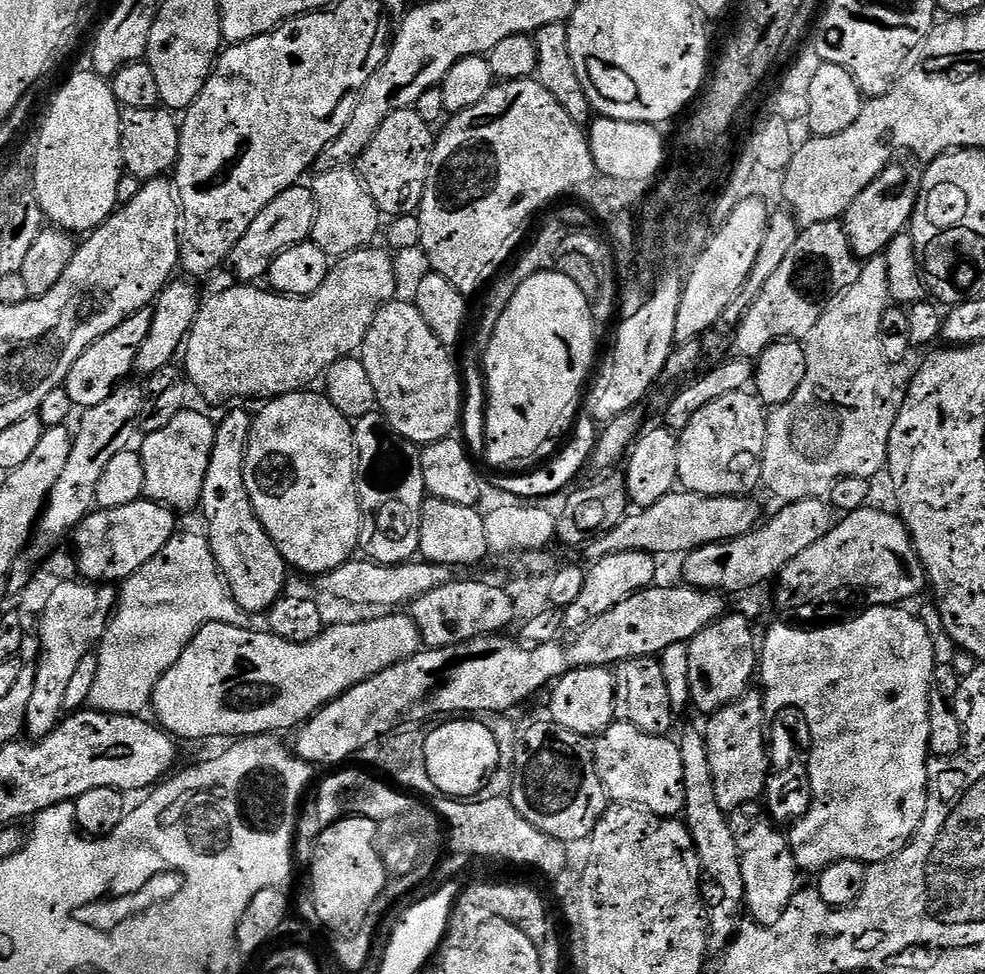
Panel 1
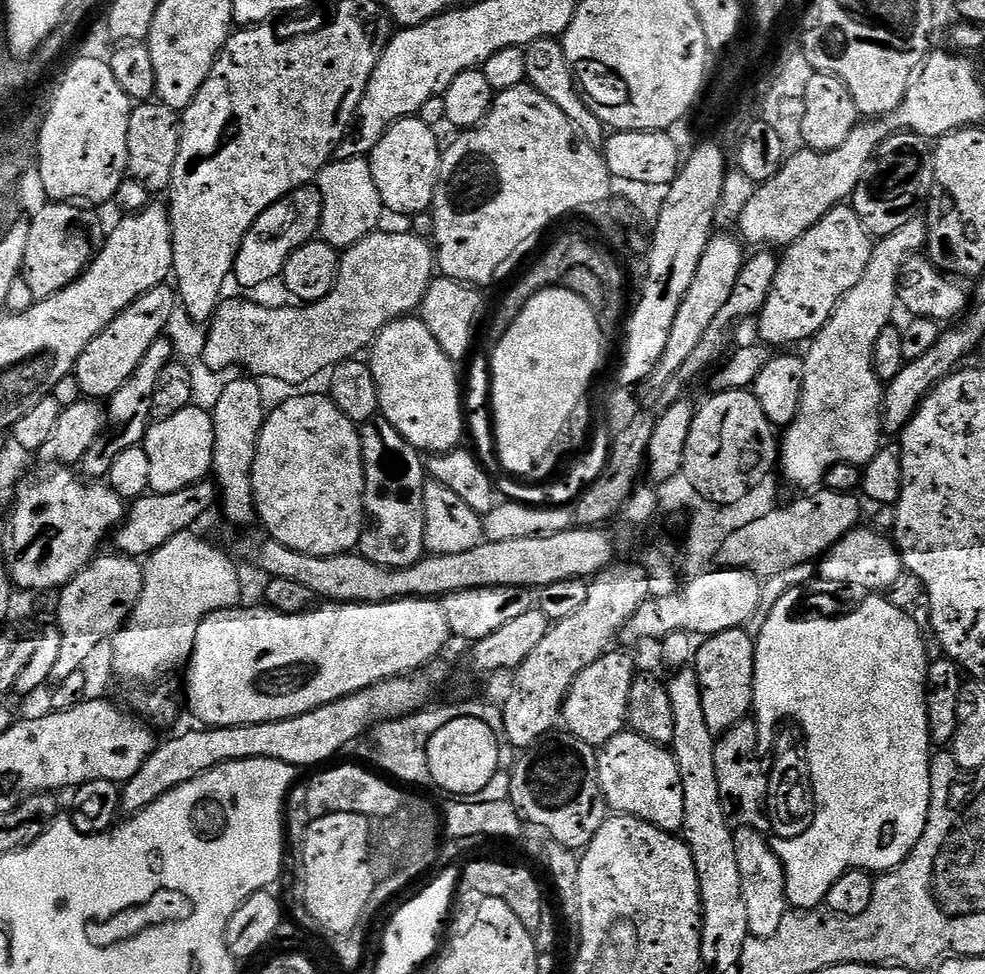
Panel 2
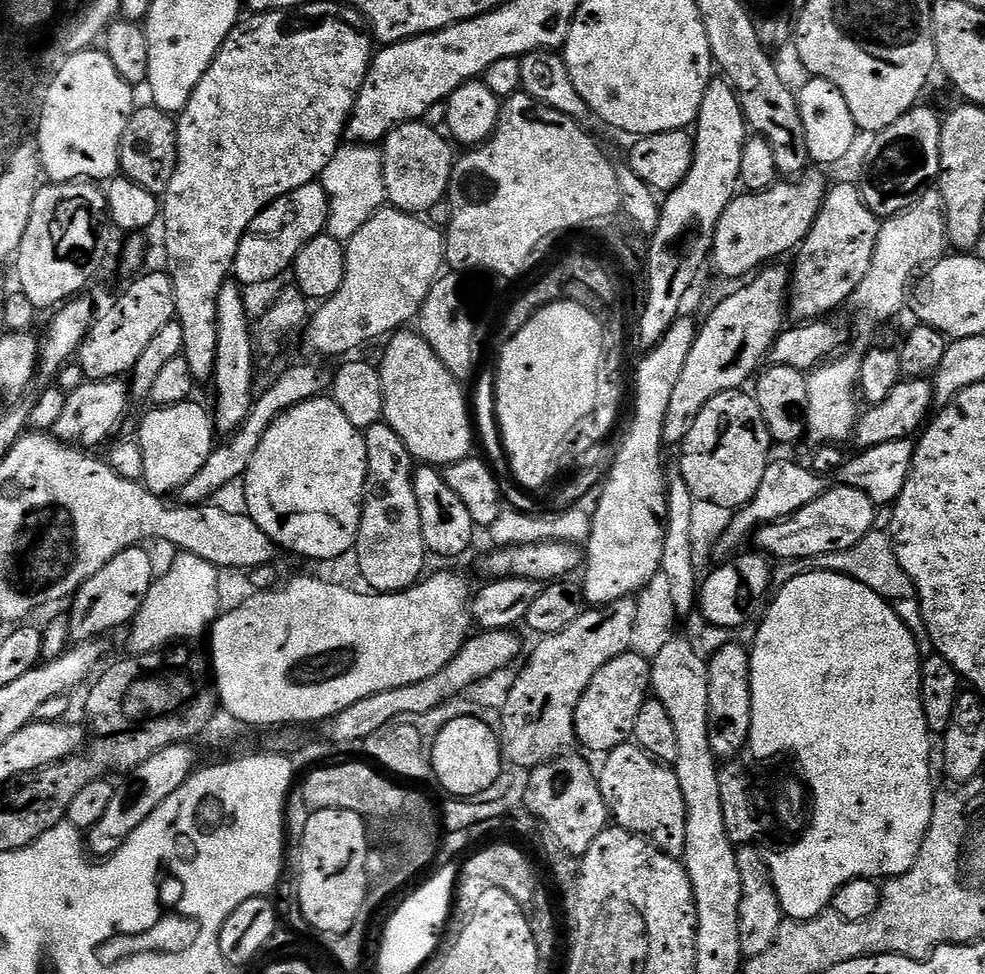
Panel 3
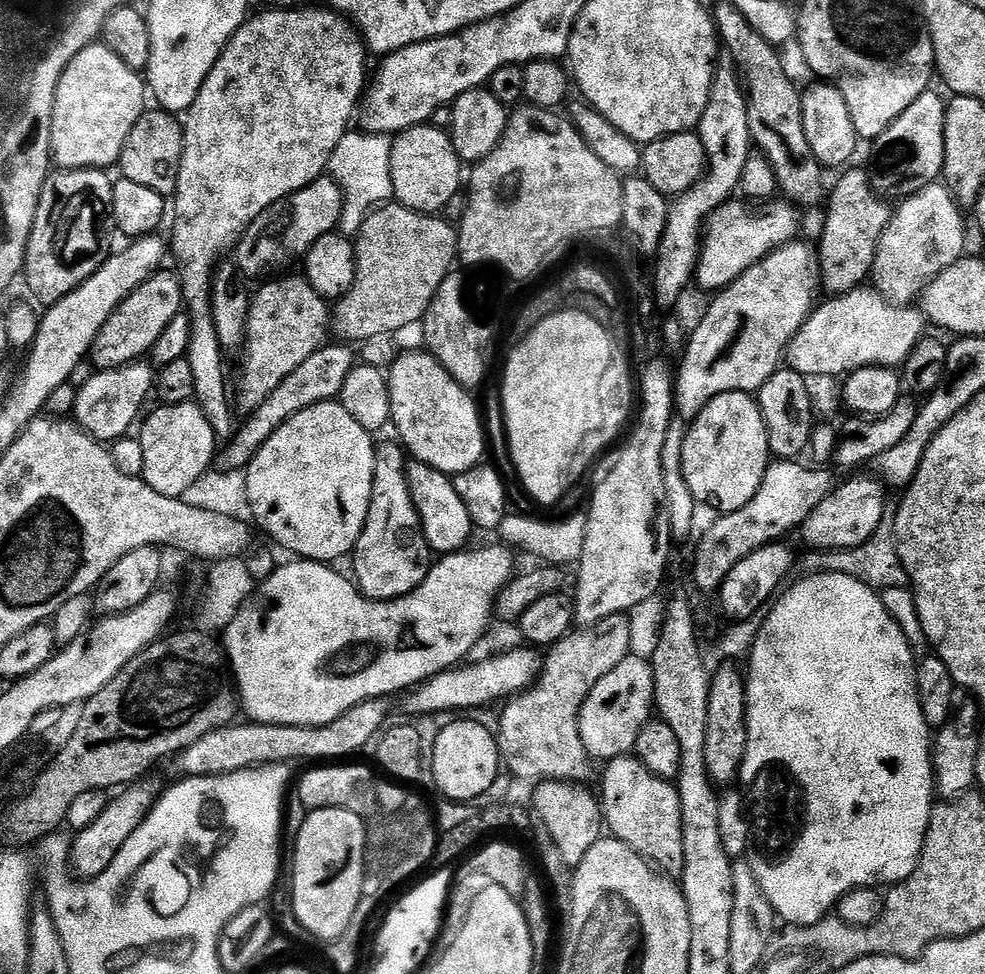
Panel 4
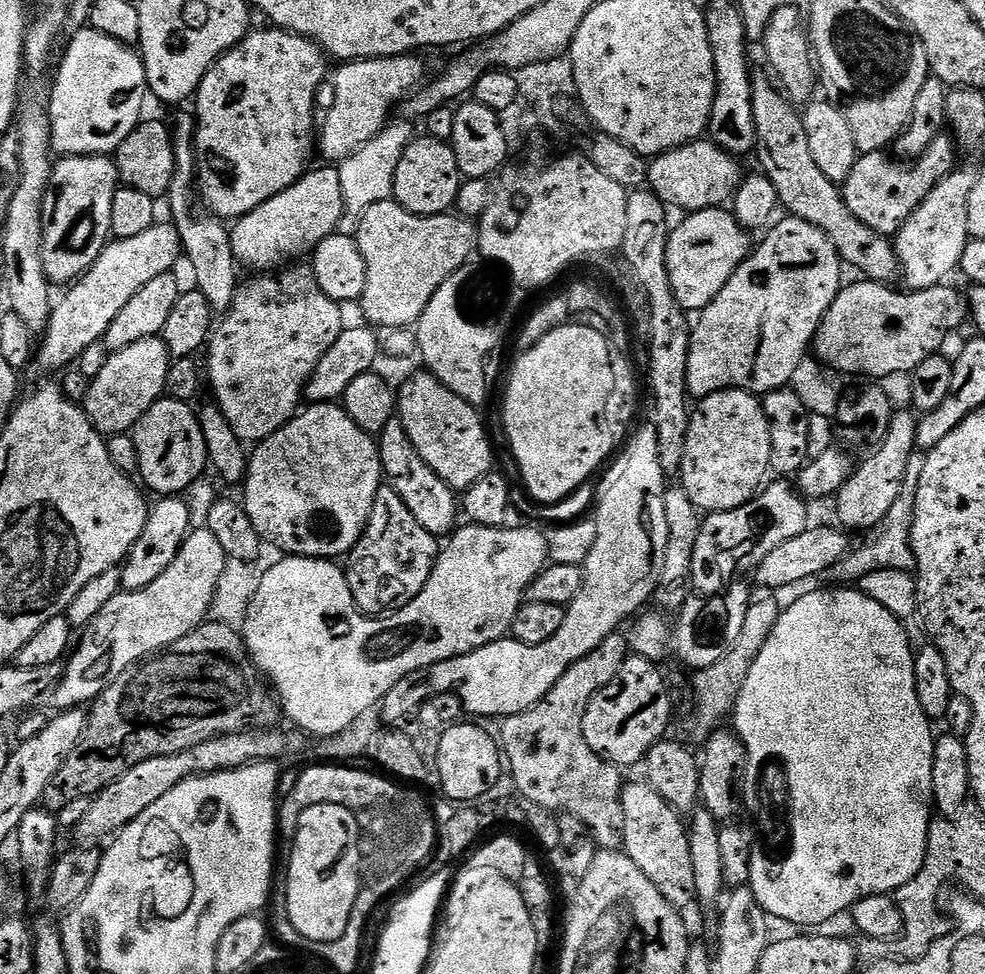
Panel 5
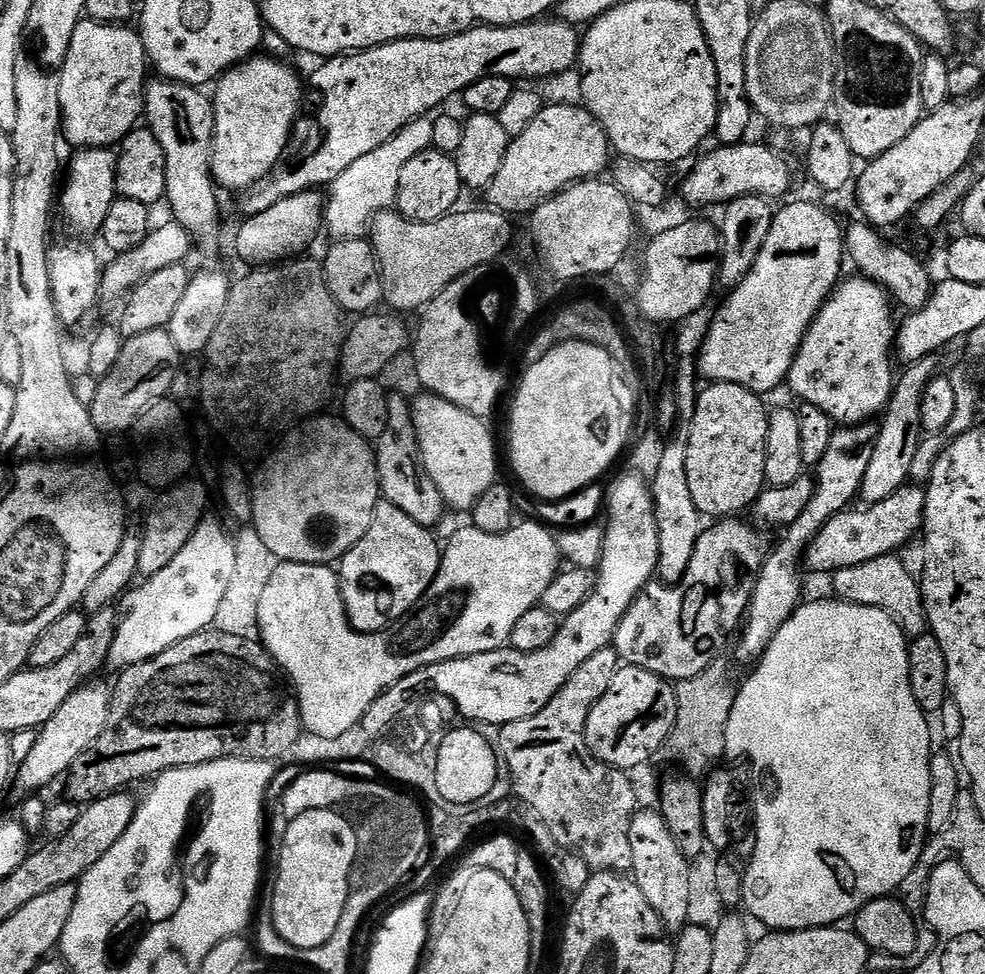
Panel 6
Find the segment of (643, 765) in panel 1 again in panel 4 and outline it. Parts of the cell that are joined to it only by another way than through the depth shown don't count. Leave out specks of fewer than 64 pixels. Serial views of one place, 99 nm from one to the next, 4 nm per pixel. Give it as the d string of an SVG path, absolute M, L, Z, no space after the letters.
M635 755L607 761L598 799L604 822L615 839L626 842L642 859L669 878L684 874L682 850L682 802L679 787L673 781L654 775Z

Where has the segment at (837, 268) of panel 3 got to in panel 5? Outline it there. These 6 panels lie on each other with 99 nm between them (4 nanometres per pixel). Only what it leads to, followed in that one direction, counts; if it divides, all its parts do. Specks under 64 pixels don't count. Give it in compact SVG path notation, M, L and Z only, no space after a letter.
M941 134L930 142L930 146L914 162L901 162L884 152L866 152L857 155L854 170L850 170L850 178L842 185L842 195L846 206L850 206L850 214L861 220L870 230L878 230L878 234L892 238L900 227L922 206L922 202L934 190L942 178L956 171L958 145L951 135Z

